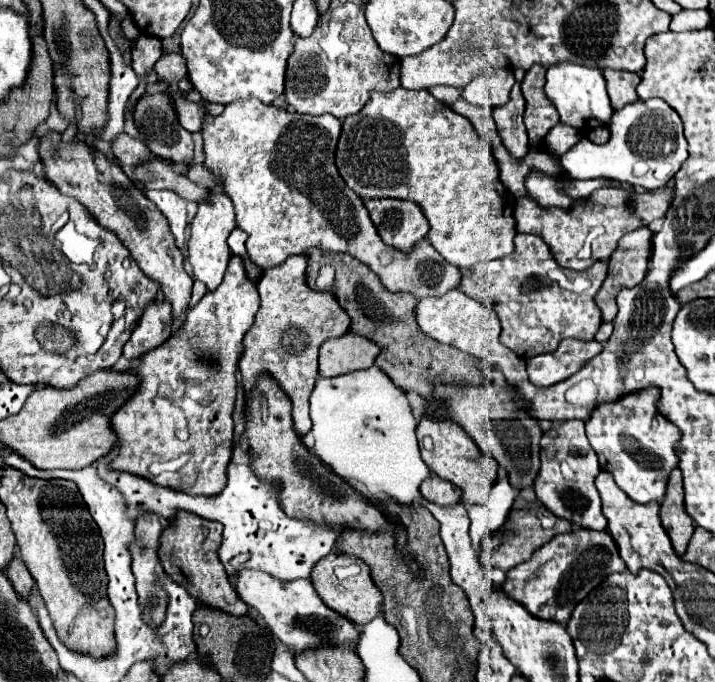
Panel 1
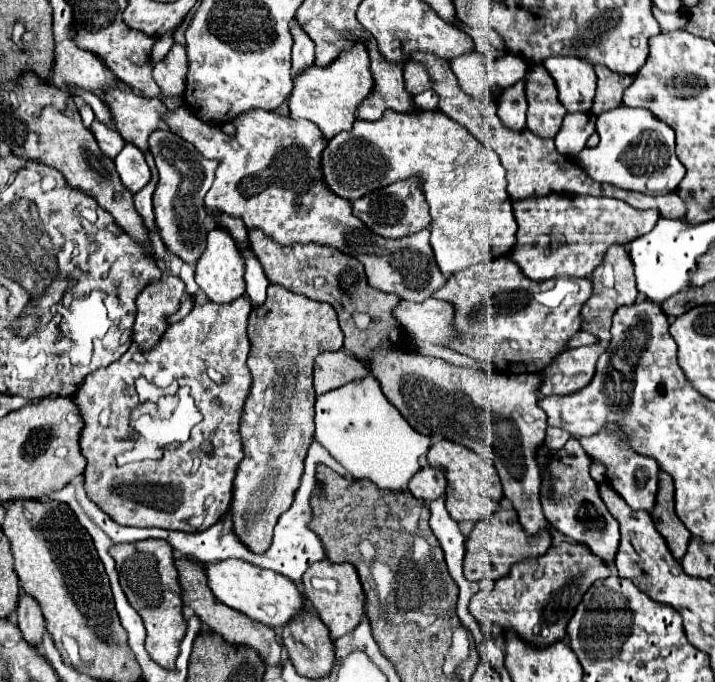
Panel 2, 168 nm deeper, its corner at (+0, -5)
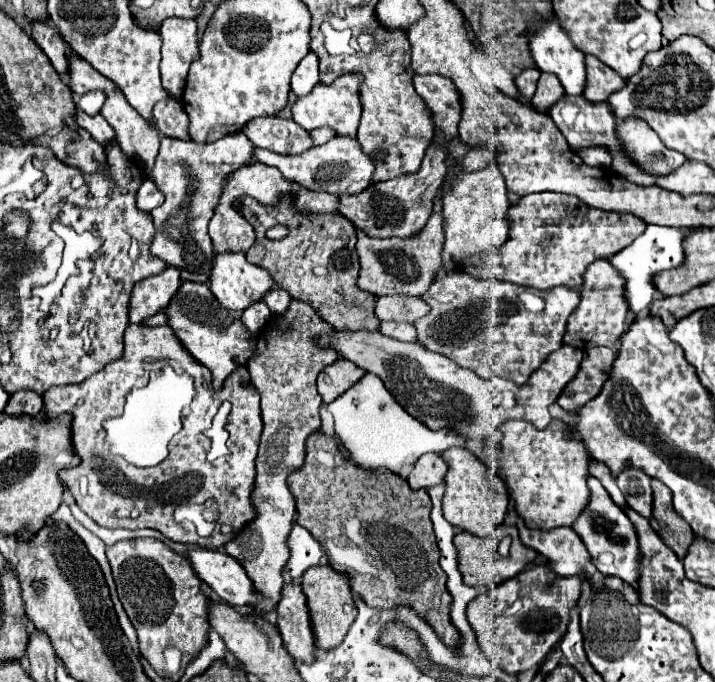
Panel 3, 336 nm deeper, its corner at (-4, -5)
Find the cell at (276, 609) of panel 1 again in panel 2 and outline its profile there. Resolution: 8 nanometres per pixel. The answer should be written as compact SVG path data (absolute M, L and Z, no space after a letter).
M226 559L218 563L208 563L206 573L208 573L208 585L216 595L216 599L272 629L282 629L282 625L288 625L288 621L292 621L304 609L302 591L296 587L292 579L282 577L276 571L260 569L238 559Z

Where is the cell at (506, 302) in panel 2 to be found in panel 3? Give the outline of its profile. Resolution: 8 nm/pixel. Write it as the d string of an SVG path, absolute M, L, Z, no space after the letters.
M458 271L438 277L422 295L430 305L428 315L414 323L420 345L472 369L482 379L492 375L522 385L552 351L562 347L568 315L580 303L580 295L560 287L560 293L546 295L542 313L528 313L518 301L516 289L518 285L512 283L480 281Z

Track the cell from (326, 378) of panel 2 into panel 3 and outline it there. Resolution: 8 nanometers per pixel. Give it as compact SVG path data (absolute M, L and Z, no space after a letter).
M338 359L328 365L318 377L318 393L322 395L324 403L332 403L338 399L346 389L350 389L356 381L360 381L364 371L348 359Z

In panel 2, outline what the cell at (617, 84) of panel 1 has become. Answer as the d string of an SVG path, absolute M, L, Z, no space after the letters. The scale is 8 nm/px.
M596 65L594 69L598 75L598 89L596 89L592 113L600 115L604 111L610 111L610 109L616 109L622 105L622 93L632 83L632 77L614 73L602 65Z

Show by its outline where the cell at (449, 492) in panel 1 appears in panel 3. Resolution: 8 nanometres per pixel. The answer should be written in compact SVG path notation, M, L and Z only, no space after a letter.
M426 453L420 457L408 475L408 483L412 489L430 489L432 485L438 485L444 481L446 463L442 455L438 453Z

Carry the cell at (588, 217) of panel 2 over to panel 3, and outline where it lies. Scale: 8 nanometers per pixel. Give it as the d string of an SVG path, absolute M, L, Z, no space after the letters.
M550 191L524 195L518 205L508 209L508 221L508 241L500 249L490 249L486 255L480 253L470 257L470 261L464 261L458 271L476 279L508 281L540 291L558 285L578 291L584 269L592 261L610 259L646 229L642 219L628 213L586 207L578 197Z

